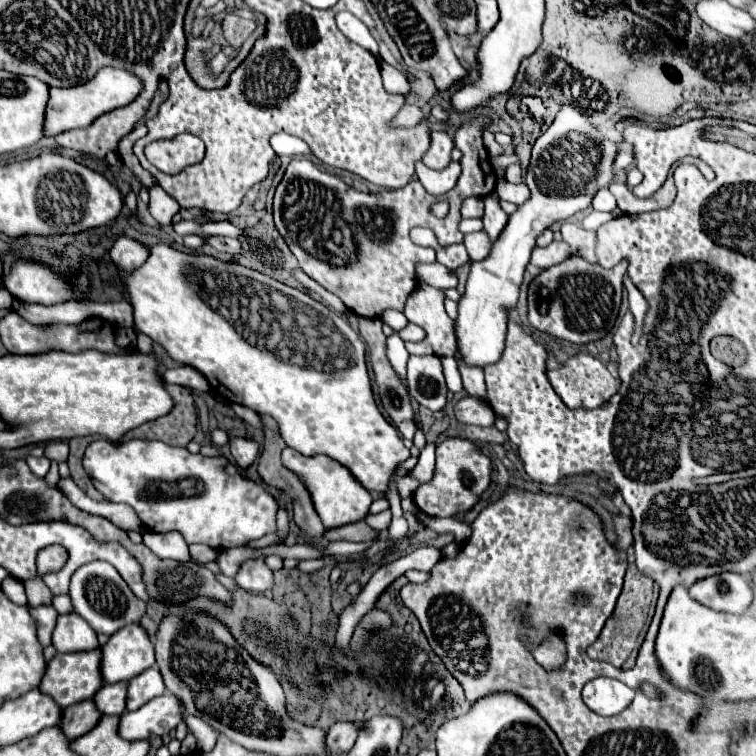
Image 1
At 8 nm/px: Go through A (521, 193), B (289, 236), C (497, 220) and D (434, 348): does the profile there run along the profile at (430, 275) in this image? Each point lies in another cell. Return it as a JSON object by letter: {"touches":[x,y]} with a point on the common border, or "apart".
{"A":"apart","B":{"touches":[419,263]},"C":"apart","D":{"touches":[430,285]}}

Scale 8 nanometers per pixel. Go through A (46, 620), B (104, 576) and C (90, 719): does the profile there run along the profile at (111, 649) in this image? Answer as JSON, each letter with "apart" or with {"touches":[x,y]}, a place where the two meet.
{"A":"apart","B":{"touches":[123,627]},"C":"apart"}

